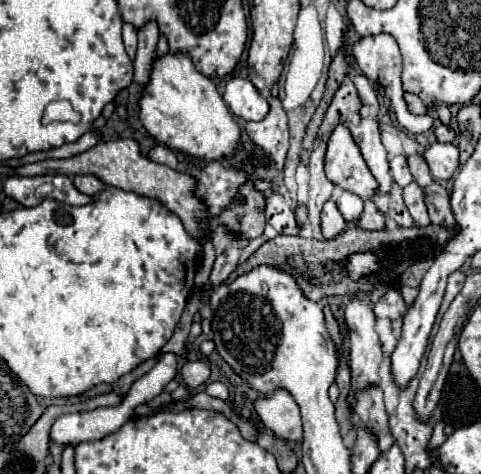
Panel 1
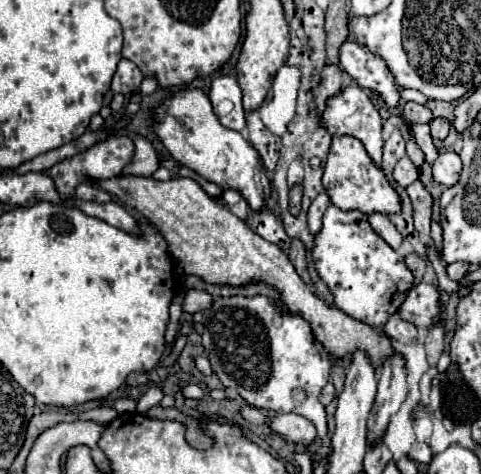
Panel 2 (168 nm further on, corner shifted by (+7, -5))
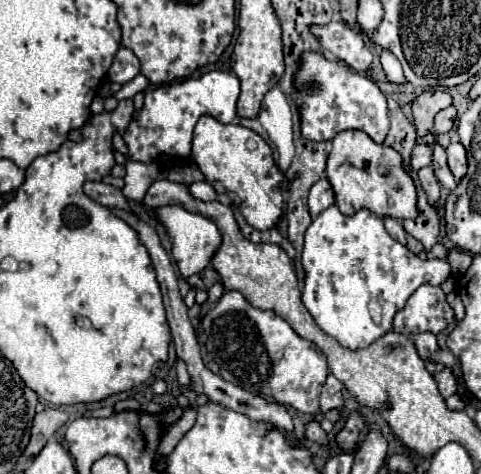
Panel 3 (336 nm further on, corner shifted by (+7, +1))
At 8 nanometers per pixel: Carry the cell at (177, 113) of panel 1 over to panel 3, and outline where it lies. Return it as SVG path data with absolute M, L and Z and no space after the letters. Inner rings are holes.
M203 116L203 126L195 126L191 158L217 192L229 194L249 226L261 232L277 226L285 212L285 192L289 190L289 182L283 182L285 178L275 166L273 152L259 134L239 124L221 124L211 116ZM249 140L253 140L257 148L251 150L247 146Z

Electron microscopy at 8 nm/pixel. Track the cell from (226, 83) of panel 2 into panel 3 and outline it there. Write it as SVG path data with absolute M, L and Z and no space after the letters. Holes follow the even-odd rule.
M213 70L199 78L187 78L145 92L145 102L139 112L131 116L131 122L123 134L129 148L129 158L145 164L157 162L163 156L187 160L191 156L193 128L203 114L213 116L221 124L229 124L237 118L235 104L239 98L239 80L233 72Z

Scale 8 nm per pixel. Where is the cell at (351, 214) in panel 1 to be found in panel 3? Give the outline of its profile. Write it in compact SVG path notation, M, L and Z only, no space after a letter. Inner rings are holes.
M335 204L323 210L307 228L301 264L305 270L301 292L305 308L325 334L349 350L365 348L391 332L393 316L421 284L439 286L451 274L447 260L421 260L393 240L377 214L359 210L355 216L343 216ZM373 300L381 306L379 316L369 316L369 302Z

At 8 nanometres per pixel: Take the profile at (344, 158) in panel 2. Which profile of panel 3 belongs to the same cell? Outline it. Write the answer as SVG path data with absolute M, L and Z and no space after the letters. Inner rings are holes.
M345 130L333 138L333 150L327 160L327 178L335 192L335 204L345 216L367 208L379 218L391 216L397 220L415 218L417 210L417 188L413 178L403 166L403 158L397 150L385 144L375 144L361 130Z

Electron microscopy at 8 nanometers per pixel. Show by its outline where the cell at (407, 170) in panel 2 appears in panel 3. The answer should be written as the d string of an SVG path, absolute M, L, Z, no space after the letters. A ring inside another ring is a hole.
M423 142L423 144L417 144L411 152L411 166L413 170L421 170L423 166L429 166L433 160L433 146Z

